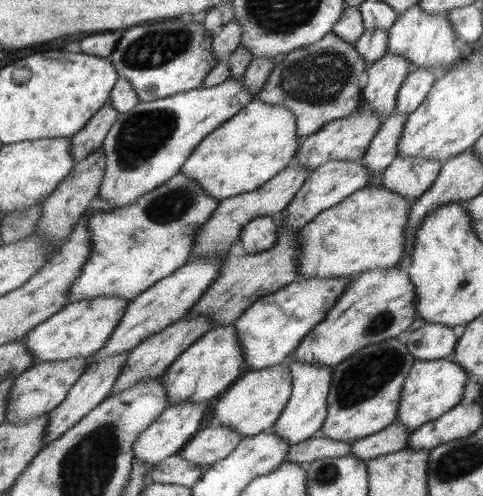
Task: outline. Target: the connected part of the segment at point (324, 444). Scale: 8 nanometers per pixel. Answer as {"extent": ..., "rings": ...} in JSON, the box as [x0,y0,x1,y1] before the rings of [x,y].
{"extent":[285,435,350,465],"rings":[[[317,435],[290,446],[285,460],[308,465],[315,460],[340,458],[350,454],[350,452],[350,442],[340,442],[339,440],[326,438],[323,435]]]}

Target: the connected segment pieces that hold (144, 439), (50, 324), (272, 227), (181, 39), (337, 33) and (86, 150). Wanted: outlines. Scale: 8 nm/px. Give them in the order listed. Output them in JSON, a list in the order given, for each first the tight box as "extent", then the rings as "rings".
[{"extent":[132,402,207,467],"rings":[[[183,402],[168,405],[164,412],[146,430],[142,431],[134,441],[132,452],[136,458],[153,467],[161,460],[178,454],[181,448],[200,430],[202,416],[206,412],[207,402]]]},{"extent":[23,296,130,363],"rings":[[[97,296],[90,300],[68,302],[59,312],[28,331],[23,343],[36,363],[68,360],[79,356],[89,357],[98,352],[110,338],[123,317],[130,300],[117,296]]]},{"extent":[239,216,278,255],"rings":[[[259,216],[244,225],[239,237],[248,255],[256,255],[274,247],[278,236],[276,217]]]},{"extent":[79,16,218,102],"rings":[[[183,16],[152,24],[152,38],[150,26],[140,25],[88,36],[90,38],[79,40],[80,53],[110,60],[119,76],[128,80],[134,87],[137,97],[142,102],[199,88],[218,62],[211,52],[214,34],[206,30],[202,23],[196,23]]]},{"extent":[256,6,368,138],"rings":[[[346,6],[331,32],[322,40],[289,52],[274,67],[256,98],[262,103],[291,110],[300,138],[312,135],[334,120],[348,117],[356,110],[361,99],[362,89],[358,87],[357,79],[368,68],[354,45],[364,31],[359,7]]]},{"extent":[70,100,118,162],"rings":[[[109,100],[100,108],[88,123],[75,136],[72,136],[72,146],[70,146],[70,155],[76,162],[84,160],[92,155],[94,151],[101,148],[108,132],[111,130],[114,122],[118,118],[118,110],[112,107]]]}]

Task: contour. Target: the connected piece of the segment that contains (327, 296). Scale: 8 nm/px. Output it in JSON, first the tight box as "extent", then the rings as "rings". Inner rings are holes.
{"extent":[233,276,350,370],"rings":[[[302,276],[288,286],[255,300],[233,323],[248,368],[260,370],[282,363],[310,329],[324,320],[325,314],[337,303],[350,281],[350,278]]]}

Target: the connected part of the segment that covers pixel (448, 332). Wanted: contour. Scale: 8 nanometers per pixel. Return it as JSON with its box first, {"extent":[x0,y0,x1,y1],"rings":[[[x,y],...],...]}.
{"extent":[404,323,457,360],"rings":[[[426,323],[404,339],[415,360],[446,358],[454,352],[457,343],[452,328],[445,324]]]}

